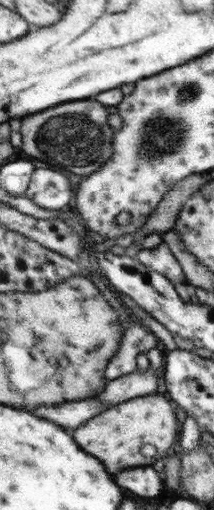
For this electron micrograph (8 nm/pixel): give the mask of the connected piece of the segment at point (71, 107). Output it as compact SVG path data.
M100 100L74 101L45 109L42 113L24 118L22 154L32 160L45 161L58 171L89 176L101 170L115 154L114 140L117 130L110 125L110 111Z

